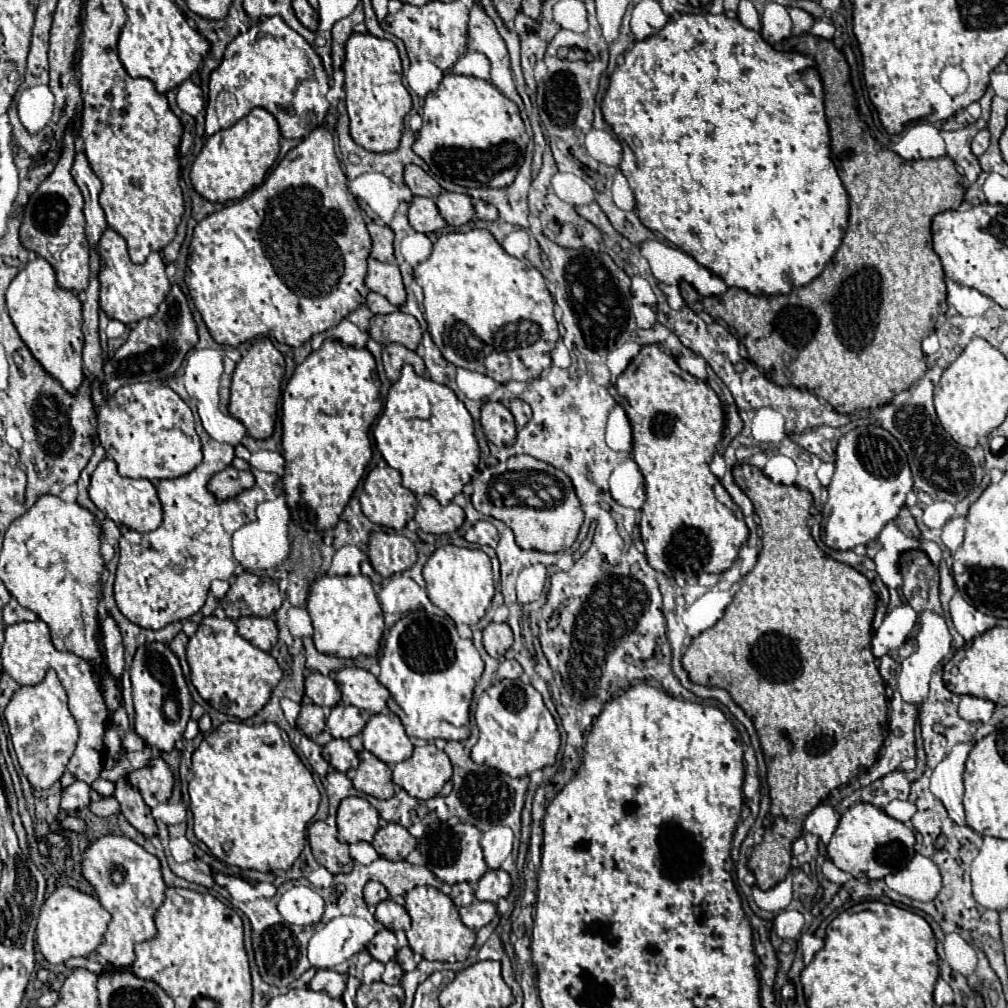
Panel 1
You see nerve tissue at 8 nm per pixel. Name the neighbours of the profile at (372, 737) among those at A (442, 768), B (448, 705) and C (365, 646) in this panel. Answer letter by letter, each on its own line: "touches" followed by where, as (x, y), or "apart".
A: touches (404, 759)
B: touches (406, 733)
C: apart

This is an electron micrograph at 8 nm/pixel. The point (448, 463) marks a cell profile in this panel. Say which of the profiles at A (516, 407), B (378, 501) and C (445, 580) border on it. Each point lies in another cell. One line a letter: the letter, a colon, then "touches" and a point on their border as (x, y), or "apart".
A: apart
B: touches (401, 479)
C: apart

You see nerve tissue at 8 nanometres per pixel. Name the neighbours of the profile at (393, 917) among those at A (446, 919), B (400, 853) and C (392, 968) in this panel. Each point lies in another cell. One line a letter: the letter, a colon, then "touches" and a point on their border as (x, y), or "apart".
A: touches (409, 917)
B: apart
C: apart

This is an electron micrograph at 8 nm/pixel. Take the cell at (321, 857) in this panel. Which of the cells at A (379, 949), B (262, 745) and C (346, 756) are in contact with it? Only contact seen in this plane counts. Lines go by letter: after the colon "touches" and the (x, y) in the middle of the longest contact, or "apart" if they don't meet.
A: apart
B: touches (307, 828)
C: apart

